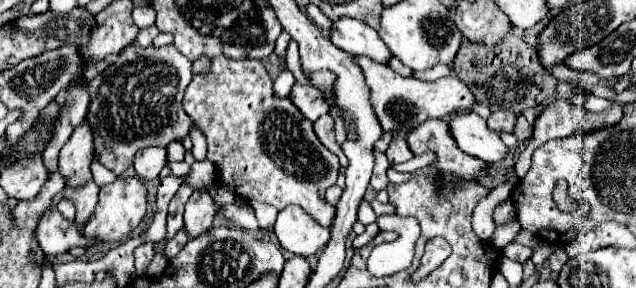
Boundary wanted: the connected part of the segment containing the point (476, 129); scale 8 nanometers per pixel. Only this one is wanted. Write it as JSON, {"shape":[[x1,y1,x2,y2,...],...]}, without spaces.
{"shape":[[463,111,455,115,449,125,459,149,467,155,485,159,489,163,503,161,509,155,509,149,501,141,499,133,487,129,485,119,481,119,473,111]]}

